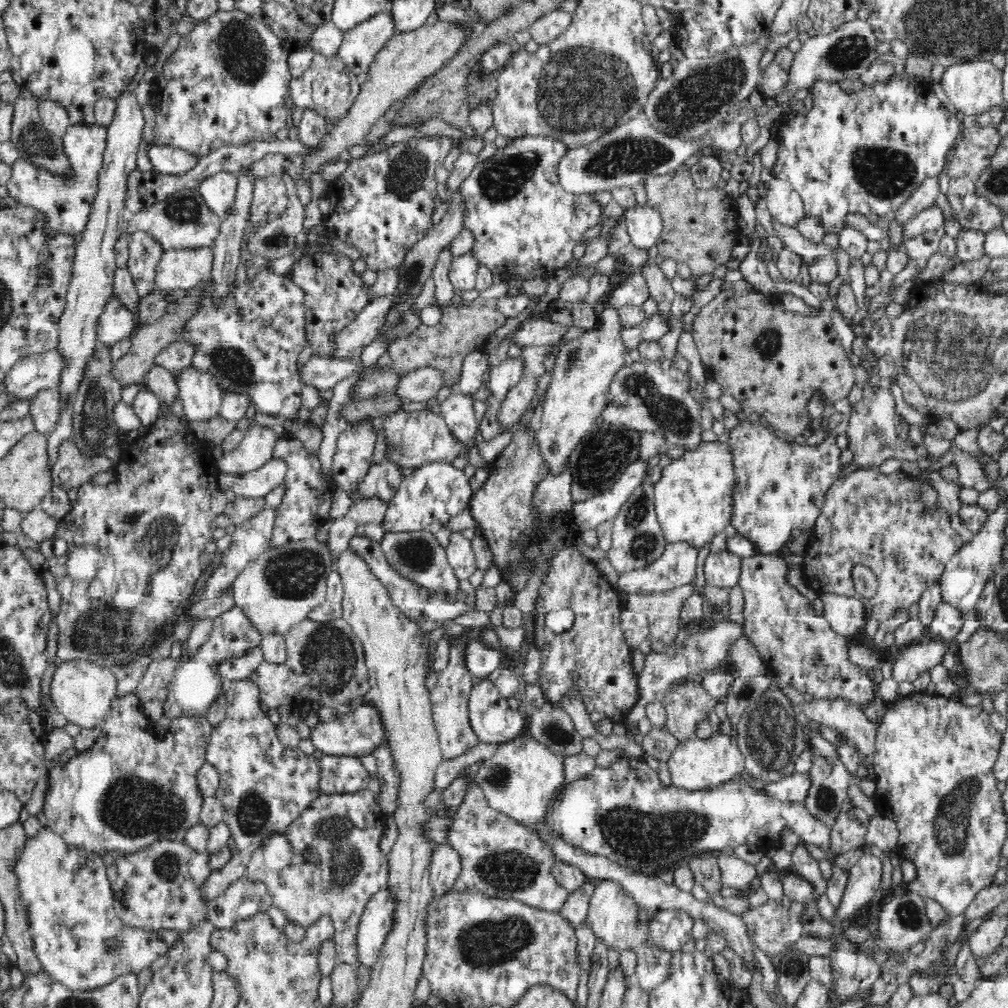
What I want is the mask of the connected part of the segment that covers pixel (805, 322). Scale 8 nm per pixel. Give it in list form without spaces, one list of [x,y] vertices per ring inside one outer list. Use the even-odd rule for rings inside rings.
[[[741,279],[739,281],[724,281],[721,286],[721,292],[711,302],[703,306],[696,314],[693,320],[693,340],[697,346],[697,350],[700,354],[701,362],[704,364],[705,369],[710,374],[711,378],[720,384],[722,392],[726,395],[734,397],[745,411],[758,412],[761,416],[764,416],[769,425],[780,435],[786,438],[793,439],[796,436],[802,434],[803,430],[811,425],[811,416],[808,412],[808,401],[814,393],[820,393],[823,396],[825,404],[836,403],[838,400],[846,398],[850,392],[852,386],[855,384],[856,375],[854,375],[855,365],[852,364],[848,354],[842,342],[834,329],[832,324],[832,316],[825,311],[821,311],[819,315],[800,315],[799,313],[793,313],[787,311],[782,307],[780,301],[774,298],[774,296],[764,296],[764,294],[754,294],[750,292],[750,284]]]

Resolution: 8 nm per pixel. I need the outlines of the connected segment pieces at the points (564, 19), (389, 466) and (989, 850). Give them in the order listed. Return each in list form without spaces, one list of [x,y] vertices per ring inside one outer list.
[[[553,10],[548,14],[544,14],[538,18],[530,28],[528,28],[528,35],[538,43],[538,45],[546,45],[553,42],[563,34],[572,22],[572,15],[566,13],[564,10]]]
[[[385,459],[379,464],[373,461],[360,490],[354,495],[350,495],[350,498],[354,499],[354,502],[359,499],[372,498],[372,496],[385,502],[392,500],[403,479],[399,470],[400,466],[396,466]]]
[[[914,691],[909,695],[900,696],[892,707],[882,718],[882,722],[877,725],[876,738],[874,743],[874,754],[871,756],[873,760],[874,772],[877,779],[875,780],[876,792],[874,802],[876,804],[877,813],[882,817],[890,818],[896,822],[900,829],[897,847],[895,849],[896,857],[911,860],[917,868],[916,878],[912,882],[906,884],[906,890],[914,891],[921,897],[928,897],[940,903],[951,917],[961,916],[966,907],[974,900],[976,893],[984,887],[990,886],[994,880],[994,875],[999,869],[998,864],[1001,858],[1001,849],[1006,840],[1006,815],[1003,807],[1001,793],[998,790],[997,780],[993,776],[992,768],[998,758],[1000,746],[1002,746],[1003,732],[992,726],[990,715],[982,704],[978,706],[966,706],[962,704],[959,698],[946,697],[943,695],[925,693],[917,693]]]

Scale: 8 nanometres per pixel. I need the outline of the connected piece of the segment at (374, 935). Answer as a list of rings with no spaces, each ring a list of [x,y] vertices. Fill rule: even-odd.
[[[385,889],[372,895],[357,928],[357,963],[372,969],[391,927],[392,899]]]

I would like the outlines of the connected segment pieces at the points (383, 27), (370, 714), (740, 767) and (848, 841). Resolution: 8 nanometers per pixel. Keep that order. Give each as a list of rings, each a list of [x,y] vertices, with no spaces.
[[[389,12],[378,14],[355,28],[343,32],[343,42],[336,52],[340,62],[350,68],[354,76],[369,72],[380,50],[393,38],[394,21]]]
[[[367,703],[354,713],[345,712],[337,715],[334,721],[318,722],[309,734],[316,750],[320,750],[324,755],[358,758],[362,755],[371,754],[378,745],[382,744],[384,736],[385,732],[377,710]]]
[[[694,734],[682,740],[671,752],[667,766],[672,777],[672,785],[690,792],[704,791],[741,777],[745,770],[745,758],[736,739],[728,735],[713,734],[711,737],[699,739]]]
[[[858,807],[841,812],[831,826],[830,847],[832,851],[844,852],[863,848],[868,834],[869,816]]]

